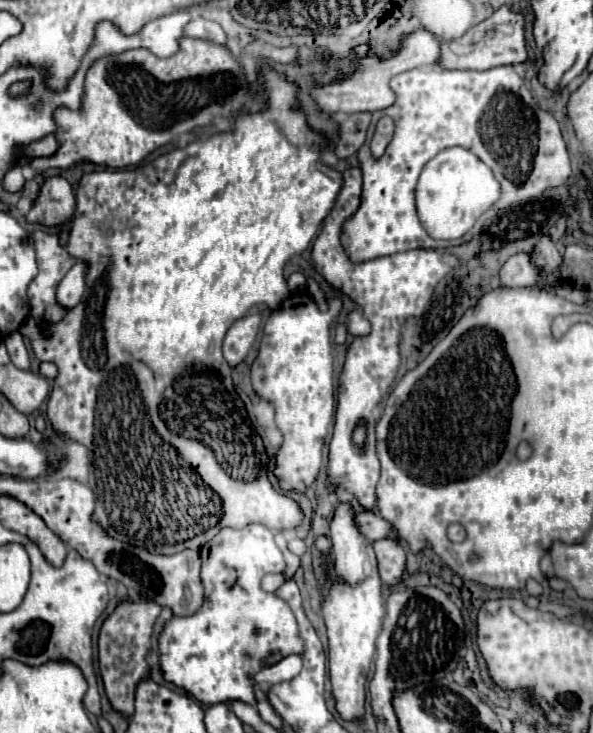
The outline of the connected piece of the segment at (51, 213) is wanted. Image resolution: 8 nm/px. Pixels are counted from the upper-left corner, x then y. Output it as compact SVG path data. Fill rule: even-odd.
M55 175L47 177L39 189L39 195L27 213L29 223L43 223L43 225L59 225L67 223L75 209L75 197L71 185Z

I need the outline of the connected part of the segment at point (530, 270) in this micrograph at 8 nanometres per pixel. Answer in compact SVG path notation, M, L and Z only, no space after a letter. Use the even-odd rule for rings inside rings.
M517 253L501 267L499 273L503 287L531 287L539 279L539 271L533 267L529 253Z

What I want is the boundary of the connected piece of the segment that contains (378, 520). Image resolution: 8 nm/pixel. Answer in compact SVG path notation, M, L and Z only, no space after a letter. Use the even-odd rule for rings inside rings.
M367 511L355 513L355 525L357 525L359 533L363 537L367 537L369 541L377 541L377 539L391 535L391 525L375 513L367 513Z

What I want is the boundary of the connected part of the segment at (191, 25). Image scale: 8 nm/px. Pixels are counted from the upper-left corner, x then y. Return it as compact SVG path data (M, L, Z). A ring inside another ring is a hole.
M193 17L187 25L185 31L191 31L193 37L201 37L201 39L209 39L213 43L227 43L227 35L223 33L221 25L205 19L205 17Z

